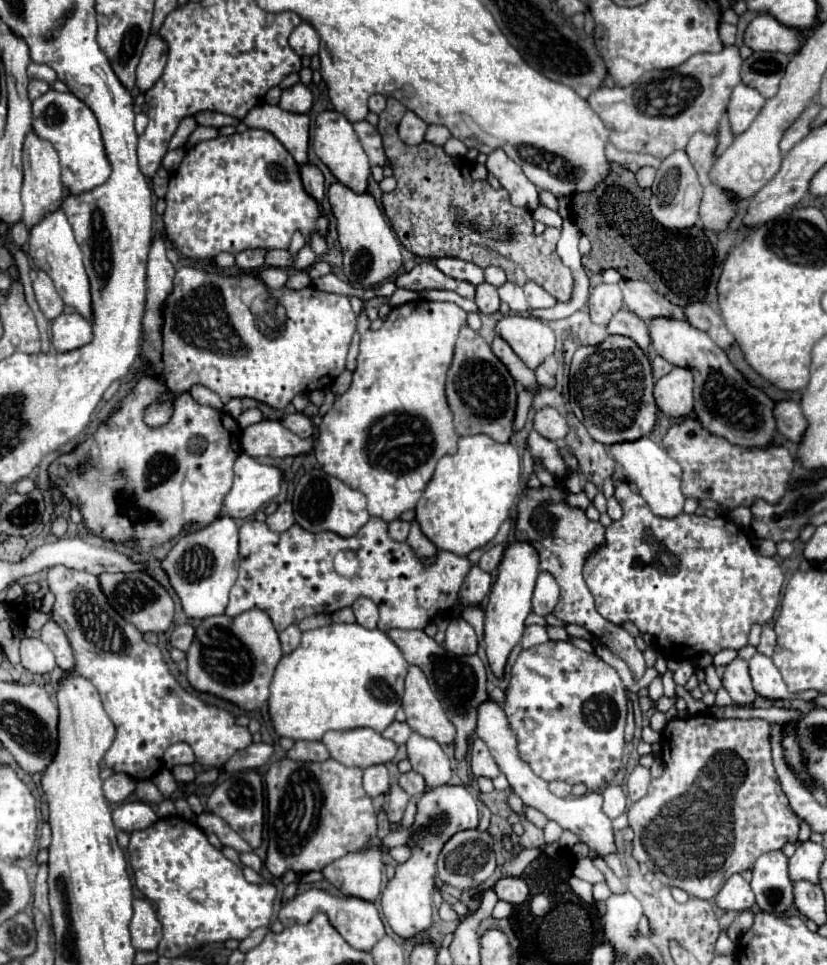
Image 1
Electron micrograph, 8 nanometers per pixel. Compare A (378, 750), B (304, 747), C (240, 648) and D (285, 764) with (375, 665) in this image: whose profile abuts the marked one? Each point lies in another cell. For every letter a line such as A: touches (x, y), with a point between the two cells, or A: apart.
A: touches (351, 728)
B: touches (308, 740)
C: touches (272, 679)
D: apart

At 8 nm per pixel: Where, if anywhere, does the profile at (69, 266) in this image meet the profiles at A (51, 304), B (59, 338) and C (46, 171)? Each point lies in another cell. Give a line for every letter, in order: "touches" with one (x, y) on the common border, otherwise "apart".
A: touches (52, 282)
B: touches (82, 314)
C: touches (42, 217)

